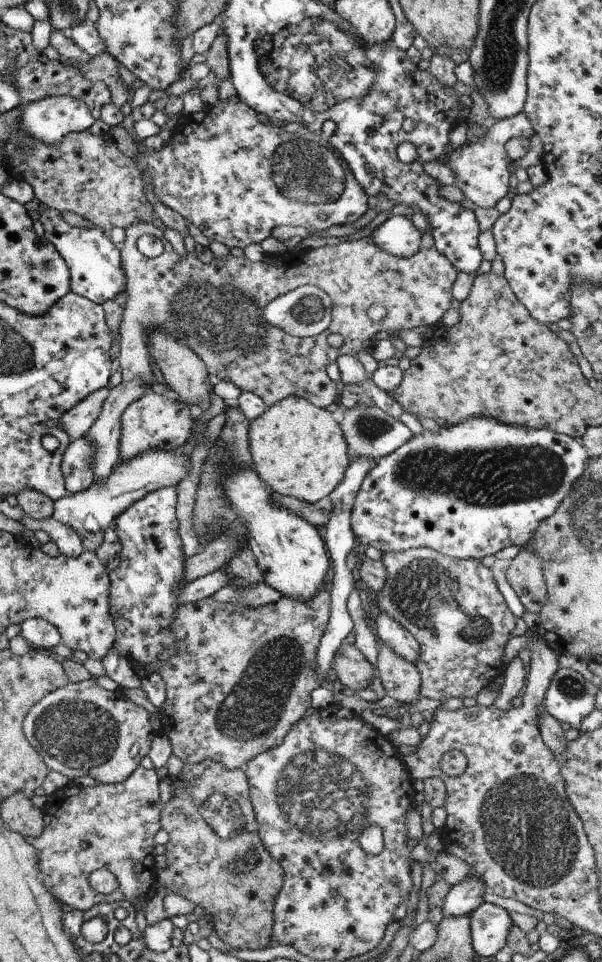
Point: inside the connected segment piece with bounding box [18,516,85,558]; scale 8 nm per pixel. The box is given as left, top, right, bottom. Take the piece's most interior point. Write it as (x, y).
(69, 544)

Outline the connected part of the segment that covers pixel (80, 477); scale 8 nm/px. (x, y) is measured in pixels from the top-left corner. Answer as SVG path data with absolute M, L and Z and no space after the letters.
M86 436L69 442L64 451L61 471L68 495L86 490L93 482L94 448Z

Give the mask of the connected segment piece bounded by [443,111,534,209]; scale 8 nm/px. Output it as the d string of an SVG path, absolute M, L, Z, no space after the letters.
M518 112L516 116L494 121L494 124L486 129L484 136L480 136L474 142L465 143L457 150L447 155L443 162L456 174L454 186L462 190L462 194L468 200L472 200L480 208L494 208L498 200L502 200L508 194L510 186L514 184L511 162L509 160L504 144L512 137L520 137L523 134L534 133L532 122L528 120L526 112Z

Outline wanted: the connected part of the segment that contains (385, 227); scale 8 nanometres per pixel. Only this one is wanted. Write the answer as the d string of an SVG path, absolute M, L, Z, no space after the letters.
M389 216L369 236L382 250L398 258L410 258L420 250L422 234L406 216Z

